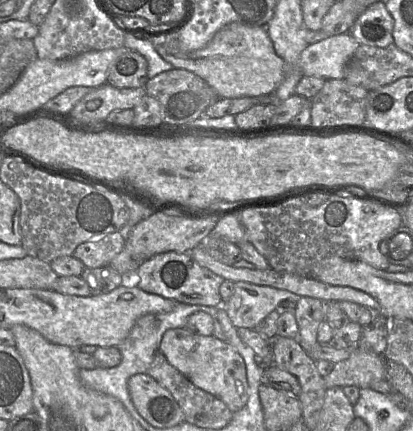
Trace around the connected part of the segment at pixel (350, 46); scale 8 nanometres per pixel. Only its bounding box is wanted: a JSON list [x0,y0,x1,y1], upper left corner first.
[299,33,359,79]

